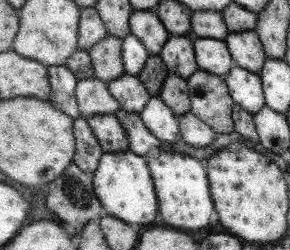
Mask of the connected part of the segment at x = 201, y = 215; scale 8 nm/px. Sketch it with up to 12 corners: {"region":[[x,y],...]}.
{"region":[[149,160],[161,220],[205,228],[213,204],[203,164]]}

